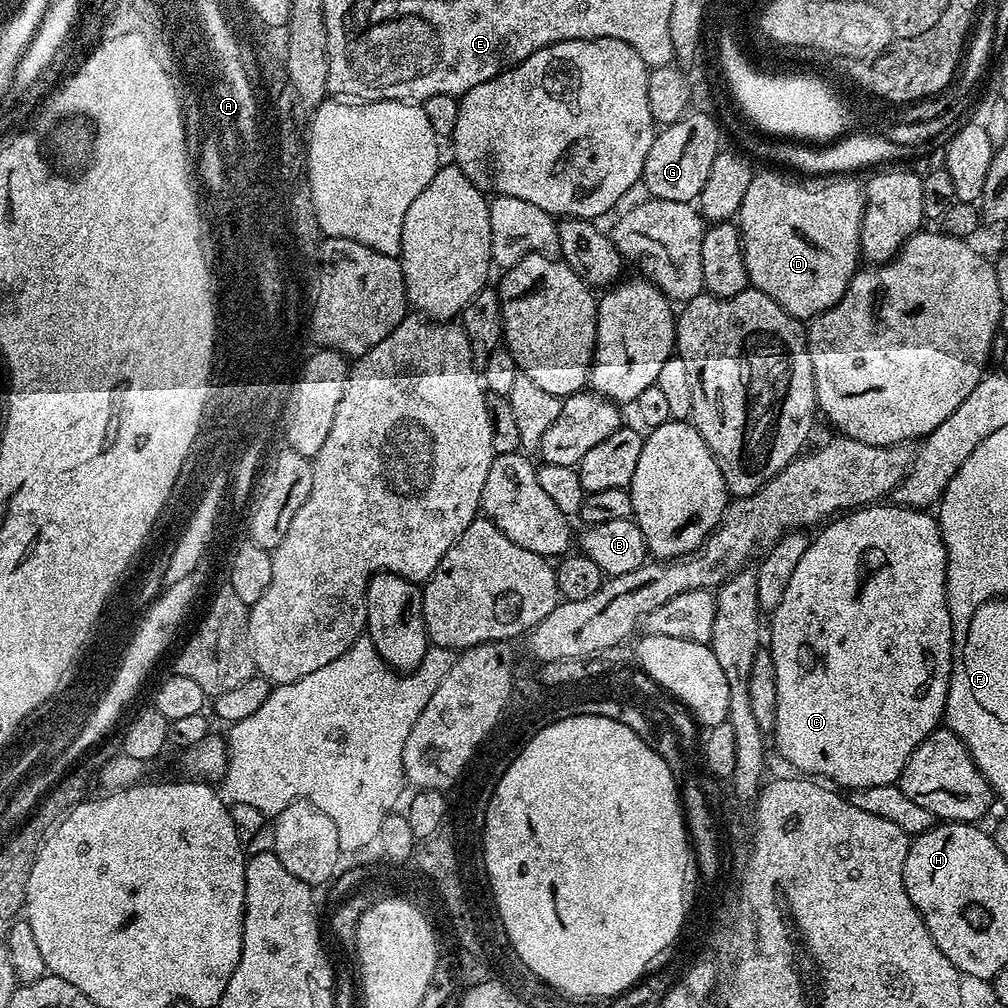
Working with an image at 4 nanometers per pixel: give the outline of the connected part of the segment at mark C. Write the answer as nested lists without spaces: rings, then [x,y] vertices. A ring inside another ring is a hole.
[[[877,502],[849,511],[825,523],[817,532],[820,533],[811,537],[806,554],[802,554],[798,567],[794,569],[790,586],[786,586],[782,602],[770,616],[770,651],[774,658],[774,674],[778,686],[774,725],[776,748],[786,763],[793,764],[800,771],[797,773],[808,778],[819,778],[833,785],[841,784],[836,786],[844,790],[896,784],[910,754],[914,754],[914,750],[935,728],[941,727],[948,697],[948,683],[952,677],[952,623],[946,594],[948,559],[944,539],[940,533],[940,521],[928,510],[902,508],[895,502]]]

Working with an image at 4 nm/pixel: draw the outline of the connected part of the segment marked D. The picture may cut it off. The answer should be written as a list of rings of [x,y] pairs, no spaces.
[[[780,170],[760,171],[753,175],[750,187],[746,190],[745,197],[742,198],[742,206],[738,213],[738,227],[744,251],[744,261],[746,262],[748,283],[751,287],[762,290],[762,294],[774,298],[774,302],[778,302],[778,306],[782,306],[782,310],[786,310],[786,314],[790,314],[794,319],[801,322],[811,322],[820,317],[823,312],[830,311],[843,298],[853,276],[858,271],[856,263],[861,263],[862,260],[860,231],[862,230],[862,214],[864,213],[864,188],[861,185],[856,185],[852,181],[855,179],[852,178],[801,178],[795,174],[785,174]]]

